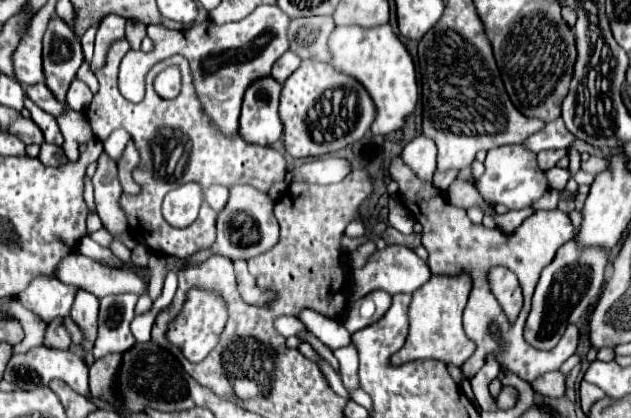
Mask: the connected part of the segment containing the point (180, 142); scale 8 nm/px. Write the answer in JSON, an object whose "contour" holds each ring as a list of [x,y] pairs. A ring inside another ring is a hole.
{"contour":[[[119,39],[109,47],[109,57],[105,57],[105,65],[95,73],[99,81],[99,91],[93,95],[91,105],[87,107],[87,119],[93,127],[93,133],[99,141],[105,141],[113,129],[125,129],[139,155],[141,165],[137,169],[137,181],[141,185],[141,193],[135,197],[123,197],[123,209],[129,217],[129,233],[135,241],[147,245],[157,255],[177,255],[189,257],[195,251],[207,249],[215,237],[215,213],[209,205],[201,207],[199,217],[189,227],[171,227],[161,215],[161,203],[167,191],[171,191],[171,183],[187,183],[195,181],[201,187],[211,185],[255,185],[261,193],[269,193],[273,183],[279,183],[287,175],[285,157],[273,147],[247,143],[239,133],[233,137],[225,137],[213,123],[213,119],[201,109],[201,101],[193,89],[191,69],[185,57],[173,55],[161,63],[157,63],[147,75],[147,95],[141,103],[129,103],[117,89],[117,69],[121,57],[129,51],[129,41]],[[167,65],[179,65],[183,71],[183,89],[175,101],[161,99],[153,89],[155,75]]]}

